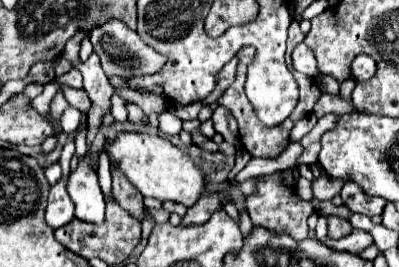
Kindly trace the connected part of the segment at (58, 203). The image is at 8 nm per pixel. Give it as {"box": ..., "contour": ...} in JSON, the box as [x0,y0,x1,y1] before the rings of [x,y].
{"box":[45,160,75,228],"contour":[[[61,160],[61,166],[63,166],[63,176],[49,192],[49,204],[47,204],[47,214],[45,214],[45,220],[51,228],[61,228],[75,218],[73,202],[69,200],[69,192],[65,192],[65,180],[69,180],[69,172],[71,172],[69,160],[65,162]]]}

